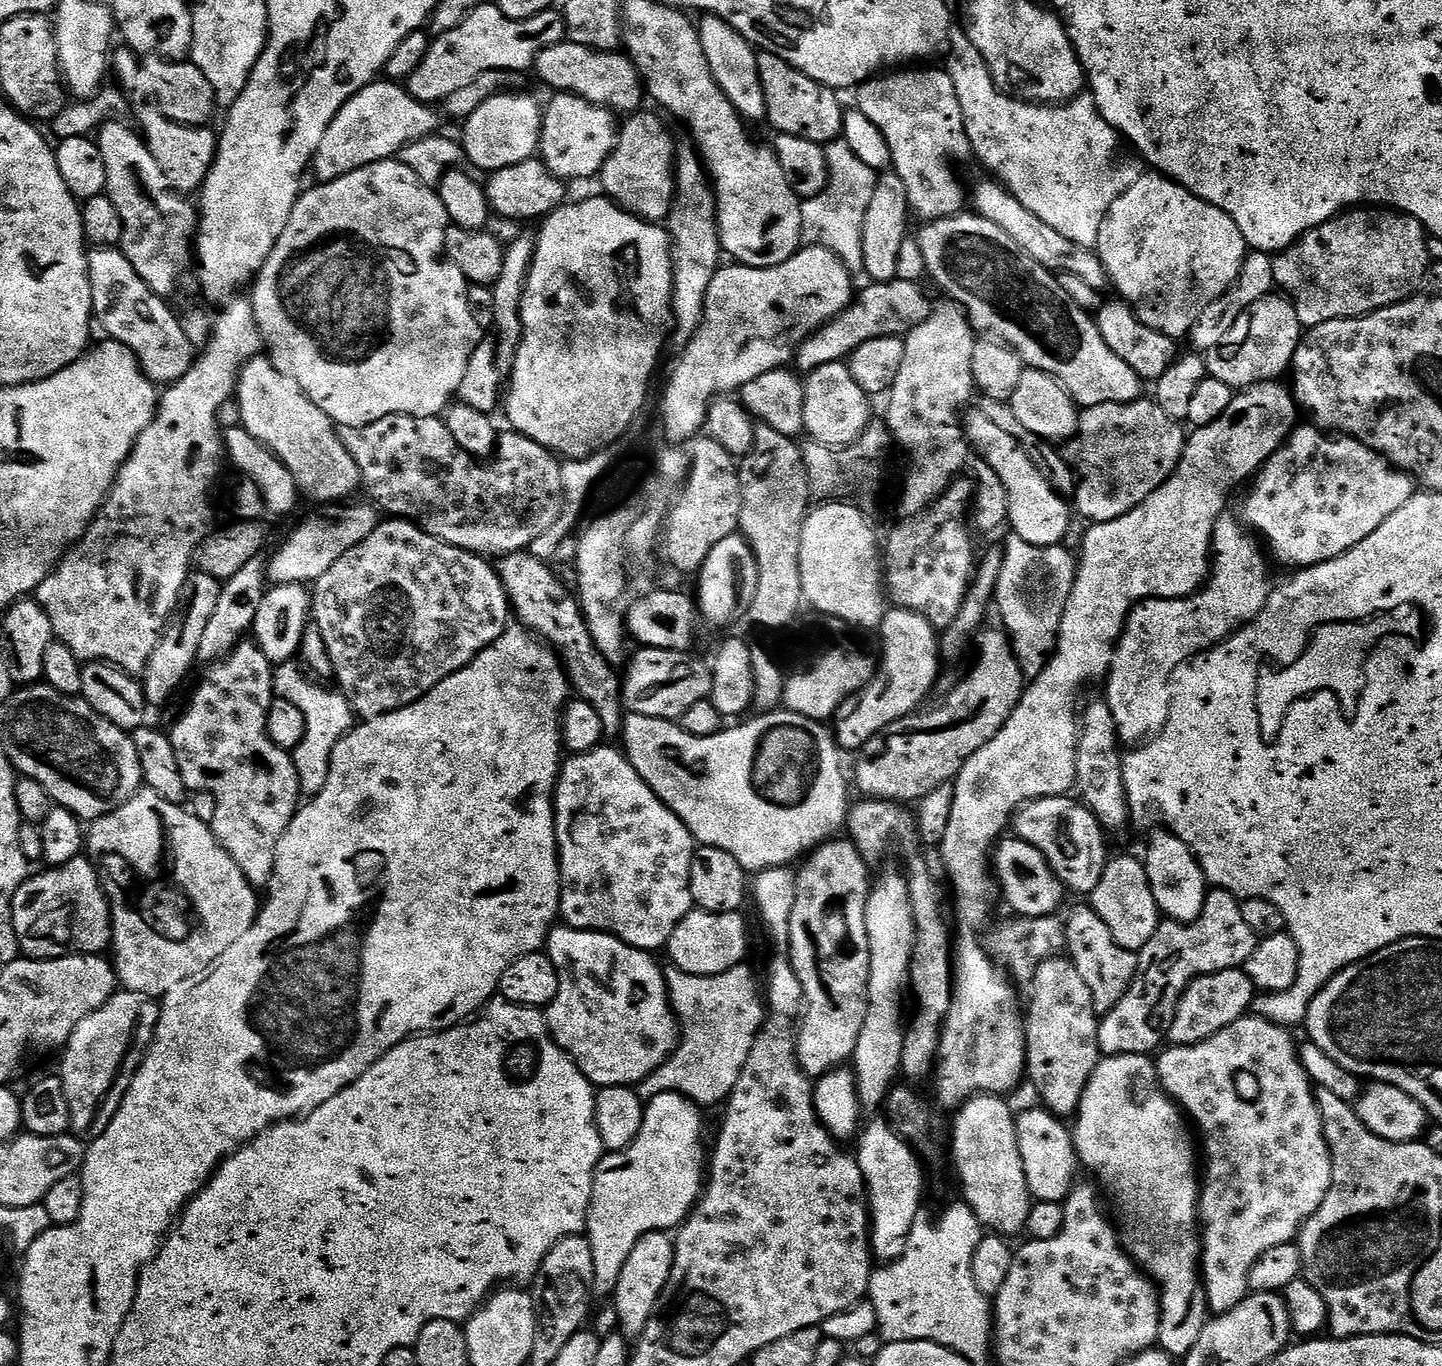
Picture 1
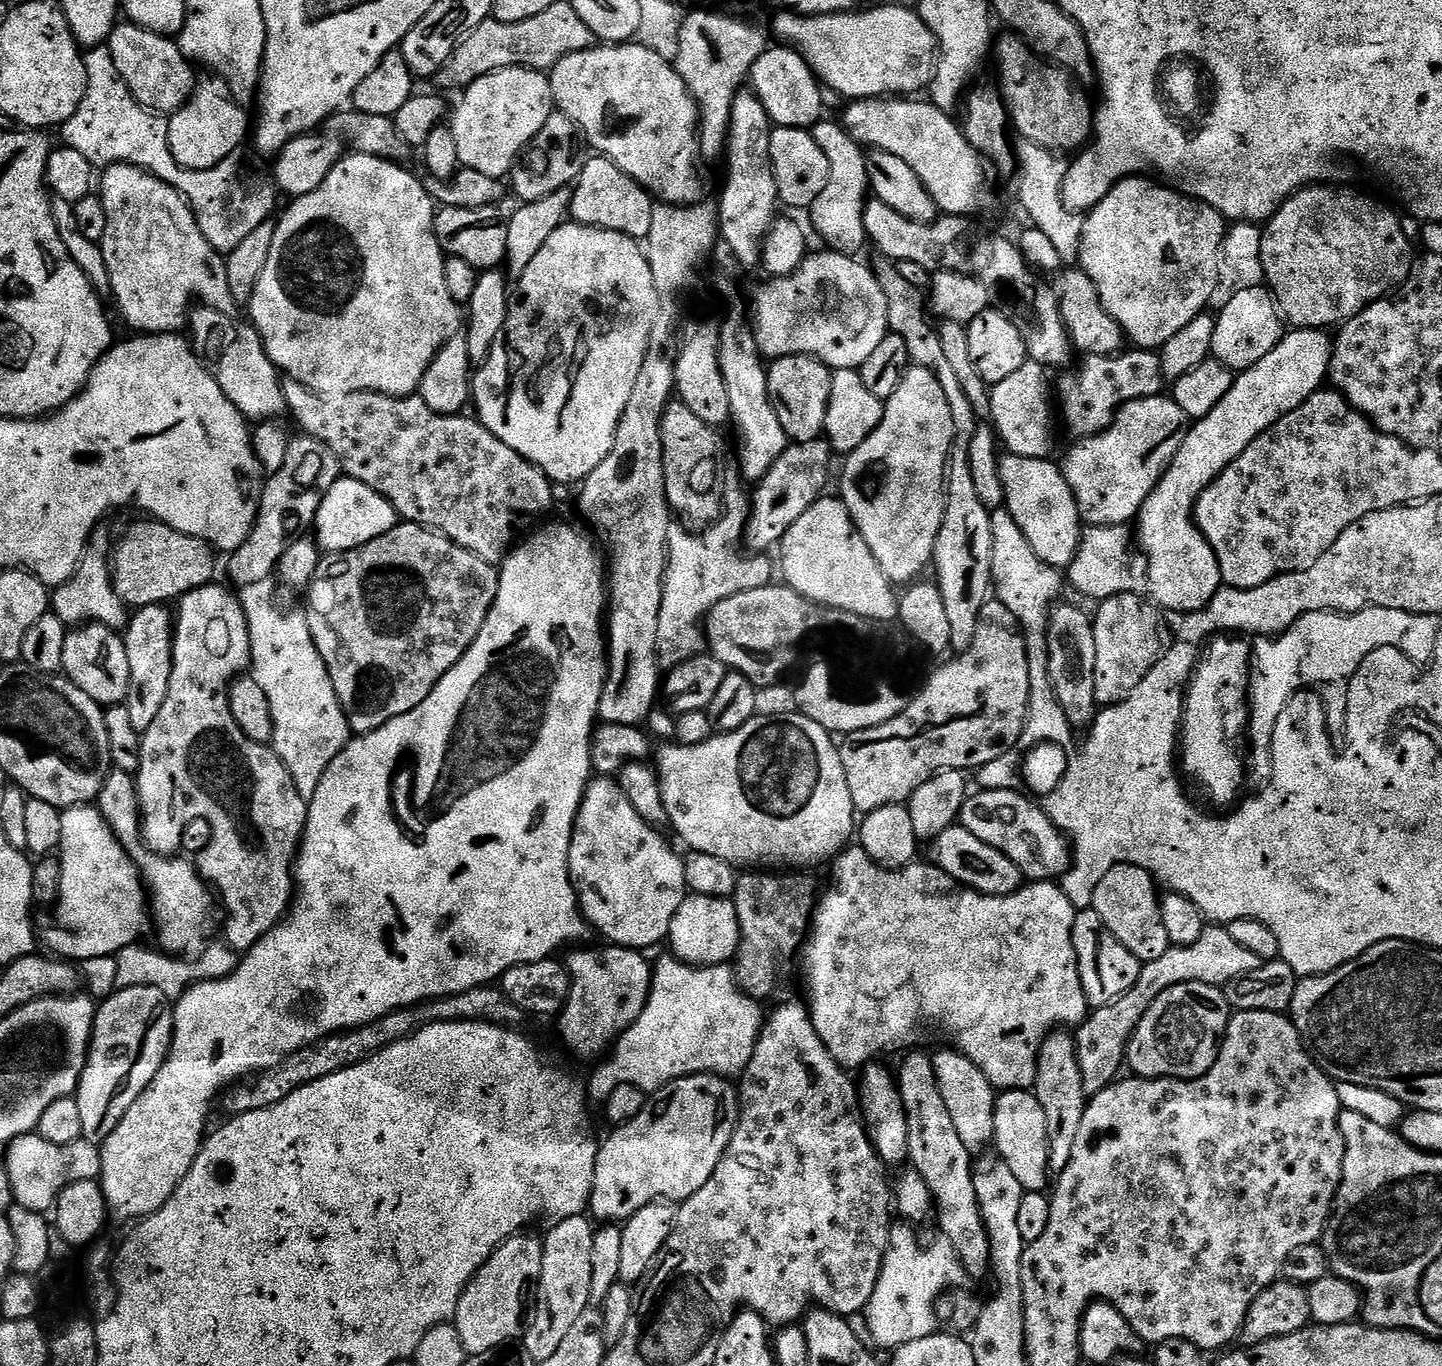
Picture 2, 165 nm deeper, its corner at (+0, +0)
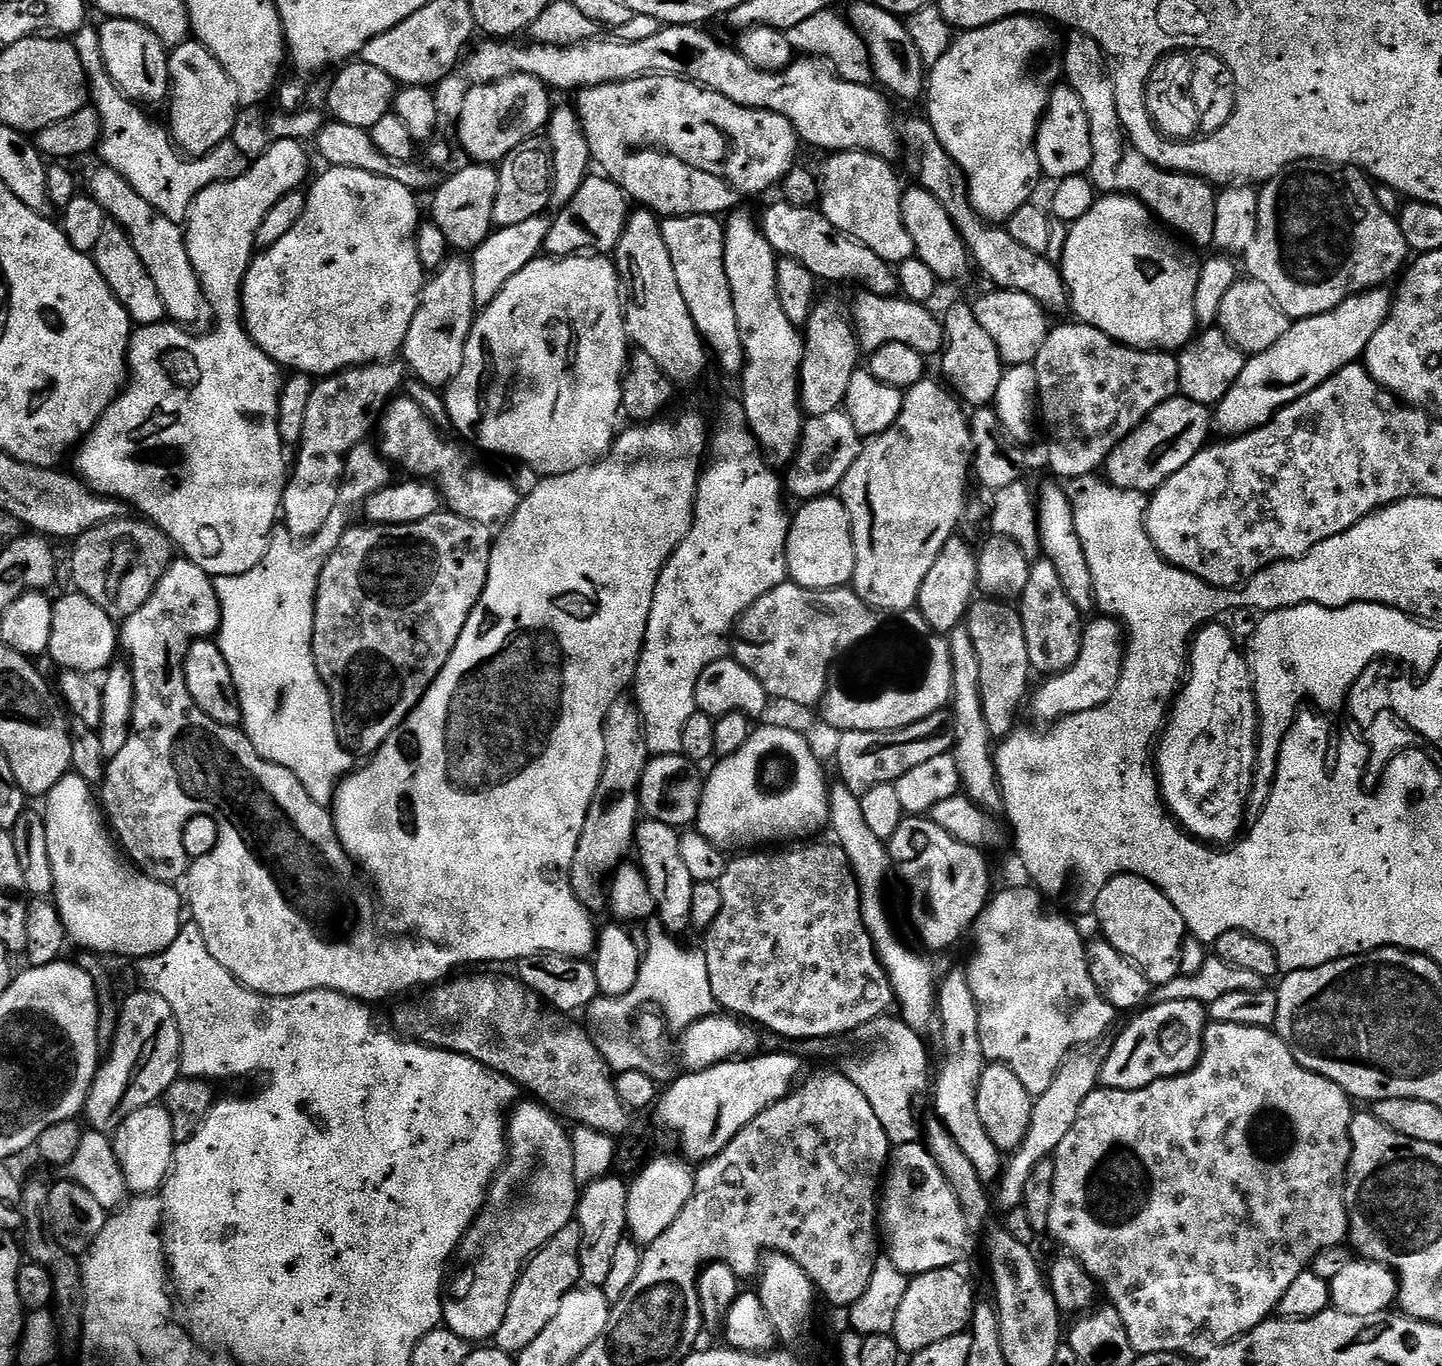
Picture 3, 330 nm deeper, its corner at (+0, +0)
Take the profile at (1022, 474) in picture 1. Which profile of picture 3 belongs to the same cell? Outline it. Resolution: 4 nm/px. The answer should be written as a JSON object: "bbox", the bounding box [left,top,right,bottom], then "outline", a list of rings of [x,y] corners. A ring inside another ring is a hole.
{"bbox":[1038,483,1097,614],"outline":[[[1059,483],[1056,484],[1048,484],[1038,492],[1042,552],[1047,560],[1054,564],[1055,570],[1058,570],[1059,581],[1062,582],[1070,602],[1074,602],[1074,606],[1081,614],[1088,614],[1091,608],[1097,607],[1094,578],[1090,574],[1090,562],[1086,562],[1086,554],[1082,550],[1082,542],[1074,526],[1072,503],[1068,500],[1067,491]]]}

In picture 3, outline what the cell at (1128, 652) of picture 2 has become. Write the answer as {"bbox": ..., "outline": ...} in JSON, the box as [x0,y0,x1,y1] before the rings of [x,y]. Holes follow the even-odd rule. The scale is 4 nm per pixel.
{"bbox":[1030,618,1126,722],"outline":[[[1111,618],[1087,621],[1084,637],[1080,640],[1080,653],[1066,671],[1052,674],[1040,689],[1030,696],[1030,708],[1040,720],[1055,722],[1065,716],[1073,716],[1086,710],[1094,710],[1102,706],[1112,697],[1118,686],[1118,678],[1122,674],[1124,653],[1126,651],[1126,632],[1121,621]]]}

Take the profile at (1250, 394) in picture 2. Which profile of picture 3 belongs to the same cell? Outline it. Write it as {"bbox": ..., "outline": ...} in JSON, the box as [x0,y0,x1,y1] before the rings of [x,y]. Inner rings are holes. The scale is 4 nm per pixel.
{"bbox":[1214,287,1393,437],"outline":[[[1387,287],[1372,288],[1369,292],[1362,292],[1359,296],[1347,296],[1345,300],[1334,310],[1326,314],[1311,316],[1305,320],[1297,320],[1289,323],[1286,334],[1270,346],[1270,350],[1257,352],[1245,363],[1242,374],[1238,374],[1238,382],[1222,398],[1214,408],[1214,424],[1225,433],[1225,437],[1242,436],[1245,432],[1253,432],[1260,425],[1272,419],[1274,413],[1292,404],[1298,398],[1302,398],[1310,390],[1314,390],[1322,382],[1326,382],[1338,370],[1342,370],[1347,364],[1355,364],[1361,359],[1370,346],[1370,338],[1378,334],[1378,330],[1387,322],[1392,312],[1393,293],[1388,293]]]}

